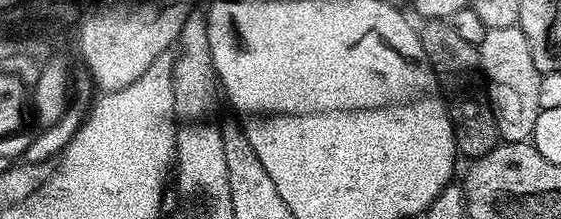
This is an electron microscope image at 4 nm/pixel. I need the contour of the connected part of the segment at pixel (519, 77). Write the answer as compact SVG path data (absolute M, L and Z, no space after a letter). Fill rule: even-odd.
M517 24L487 28L484 42L478 45L478 57L482 63L482 74L486 78L486 91L496 118L499 137L507 144L520 144L529 141L536 130L536 118L542 111L540 106L542 73L536 70L536 62L532 58L532 46L528 46L528 38L524 34L524 30Z

